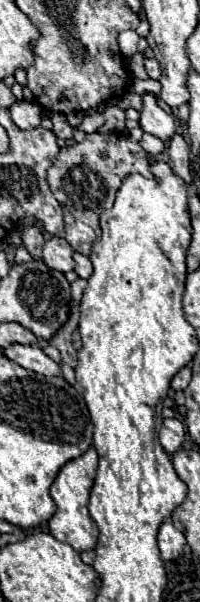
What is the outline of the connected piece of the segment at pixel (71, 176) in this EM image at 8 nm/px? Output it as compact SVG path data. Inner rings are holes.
M124 132L86 134L84 142L64 146L58 152L52 166L48 168L48 184L52 188L54 198L60 202L62 210L66 208L74 216L74 220L64 220L66 222L64 238L76 252L88 254L92 242L100 238L98 216L114 204L122 180L130 174L154 178L154 174L150 172L150 156L142 150L138 142L130 140Z

